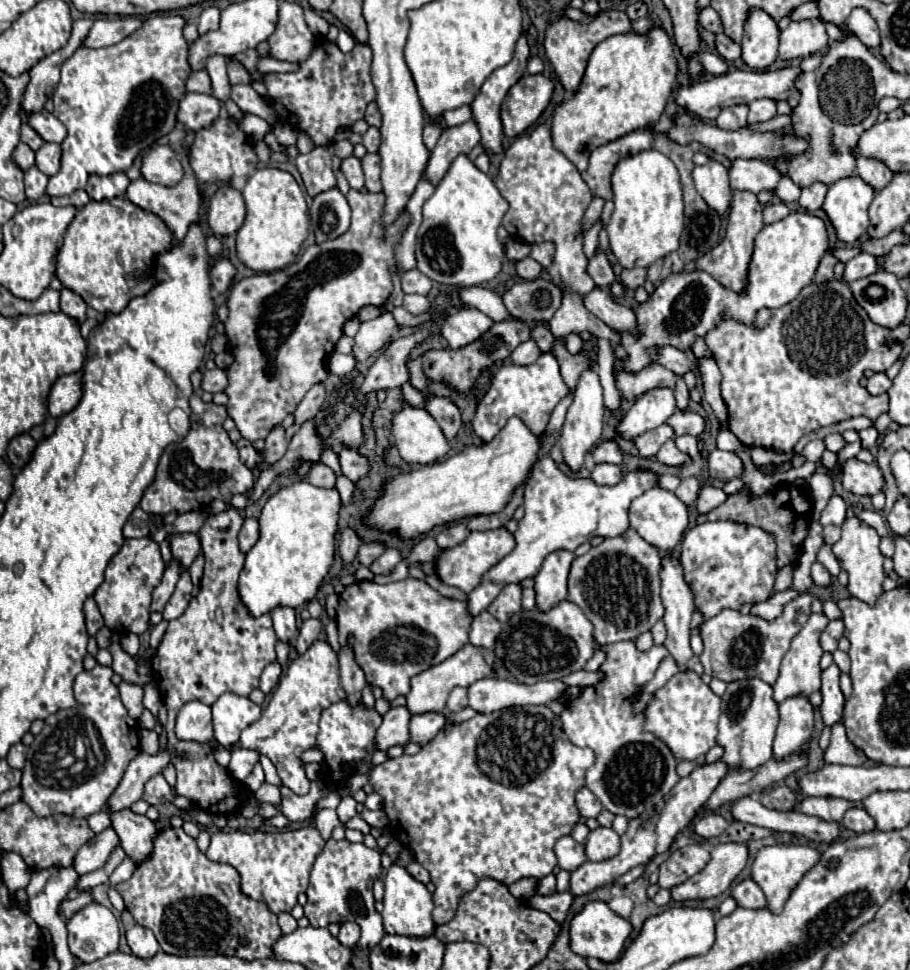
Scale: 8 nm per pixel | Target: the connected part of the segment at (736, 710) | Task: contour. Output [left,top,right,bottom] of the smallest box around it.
[718,678,778,770]

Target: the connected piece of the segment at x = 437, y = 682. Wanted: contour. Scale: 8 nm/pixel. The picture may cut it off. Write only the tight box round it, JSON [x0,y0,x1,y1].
[406,644,490,714]

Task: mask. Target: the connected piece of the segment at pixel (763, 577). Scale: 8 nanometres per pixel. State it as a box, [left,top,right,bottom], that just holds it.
[680,522,778,618]

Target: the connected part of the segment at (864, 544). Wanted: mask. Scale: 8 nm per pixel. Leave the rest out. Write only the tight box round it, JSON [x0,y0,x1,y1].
[832,516,884,604]

